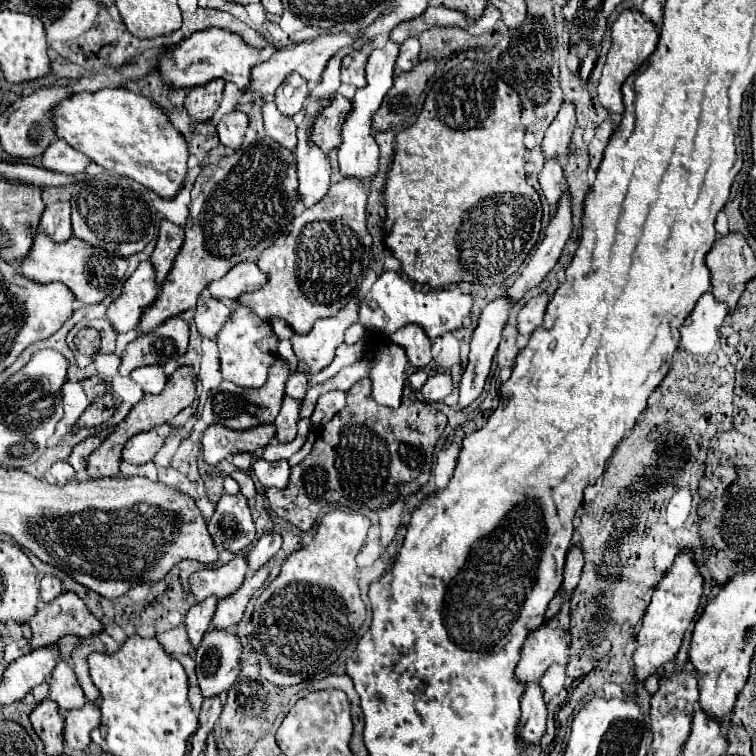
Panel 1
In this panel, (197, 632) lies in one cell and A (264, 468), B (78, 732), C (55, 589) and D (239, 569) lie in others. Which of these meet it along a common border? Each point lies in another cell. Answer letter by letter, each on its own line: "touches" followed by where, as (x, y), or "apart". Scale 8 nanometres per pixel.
A: apart
B: apart
C: apart
D: touches (207, 598)

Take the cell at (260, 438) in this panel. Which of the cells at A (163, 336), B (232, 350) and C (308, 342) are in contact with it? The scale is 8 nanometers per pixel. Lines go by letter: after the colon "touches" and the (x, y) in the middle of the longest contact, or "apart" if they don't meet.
A: apart
B: apart
C: apart

